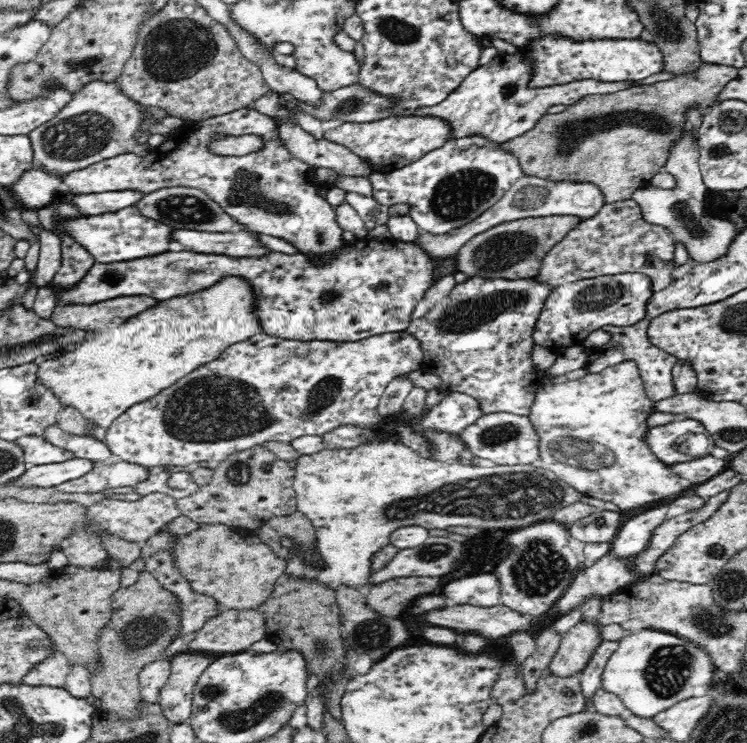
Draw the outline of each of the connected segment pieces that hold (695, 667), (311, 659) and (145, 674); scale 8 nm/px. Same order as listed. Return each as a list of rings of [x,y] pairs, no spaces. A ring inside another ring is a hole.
[[[643,628],[620,639],[602,672],[601,686],[622,699],[636,716],[650,718],[680,700],[708,694],[715,666],[704,649],[672,633]]]
[[[282,574],[272,594],[264,600],[258,610],[263,614],[267,623],[265,638],[277,644],[283,650],[301,652],[308,665],[309,676],[324,678],[330,668],[330,676],[340,672],[340,664],[344,670],[344,630],[340,622],[340,611],[337,605],[336,591],[326,583],[307,578],[292,578],[289,574]]]
[[[158,658],[141,669],[138,675],[144,701],[154,704],[159,702],[159,694],[168,680],[170,668],[170,659]]]

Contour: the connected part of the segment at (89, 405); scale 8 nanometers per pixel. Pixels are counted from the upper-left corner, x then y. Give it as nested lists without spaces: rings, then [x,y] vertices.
[[[228,276],[208,290],[160,301],[156,308],[144,310],[115,329],[97,331],[92,339],[67,349],[58,358],[40,362],[36,375],[42,385],[52,389],[63,408],[76,408],[89,421],[106,430],[128,408],[156,397],[161,390],[176,384],[188,372],[216,360],[228,346],[261,334],[262,326],[258,315],[254,314],[256,308],[257,298],[253,294],[252,284],[244,278]]]

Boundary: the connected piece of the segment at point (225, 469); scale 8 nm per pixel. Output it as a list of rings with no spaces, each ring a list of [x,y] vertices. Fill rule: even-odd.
[[[262,445],[253,446],[251,449],[231,454],[215,465],[212,465],[212,480],[200,487],[195,487],[190,496],[176,500],[180,514],[188,516],[198,524],[225,524],[254,531],[263,523],[276,516],[288,516],[297,510],[297,496],[293,487],[295,470],[292,463],[280,460],[271,450]]]

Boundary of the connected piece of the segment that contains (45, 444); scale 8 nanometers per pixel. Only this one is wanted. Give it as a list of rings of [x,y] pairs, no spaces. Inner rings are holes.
[[[24,436],[14,440],[24,449],[26,462],[35,465],[51,465],[74,457],[72,451],[56,446],[41,436]]]

